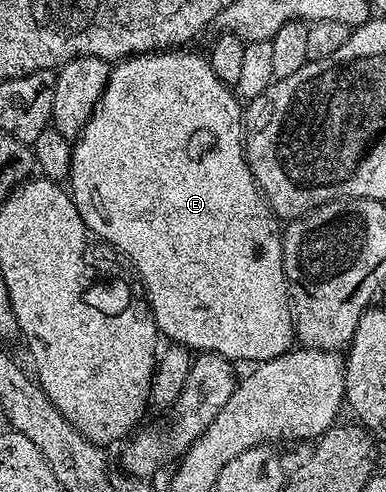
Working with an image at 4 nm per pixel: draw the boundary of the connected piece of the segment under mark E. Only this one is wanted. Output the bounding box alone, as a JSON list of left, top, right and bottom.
[67,49,295,365]

